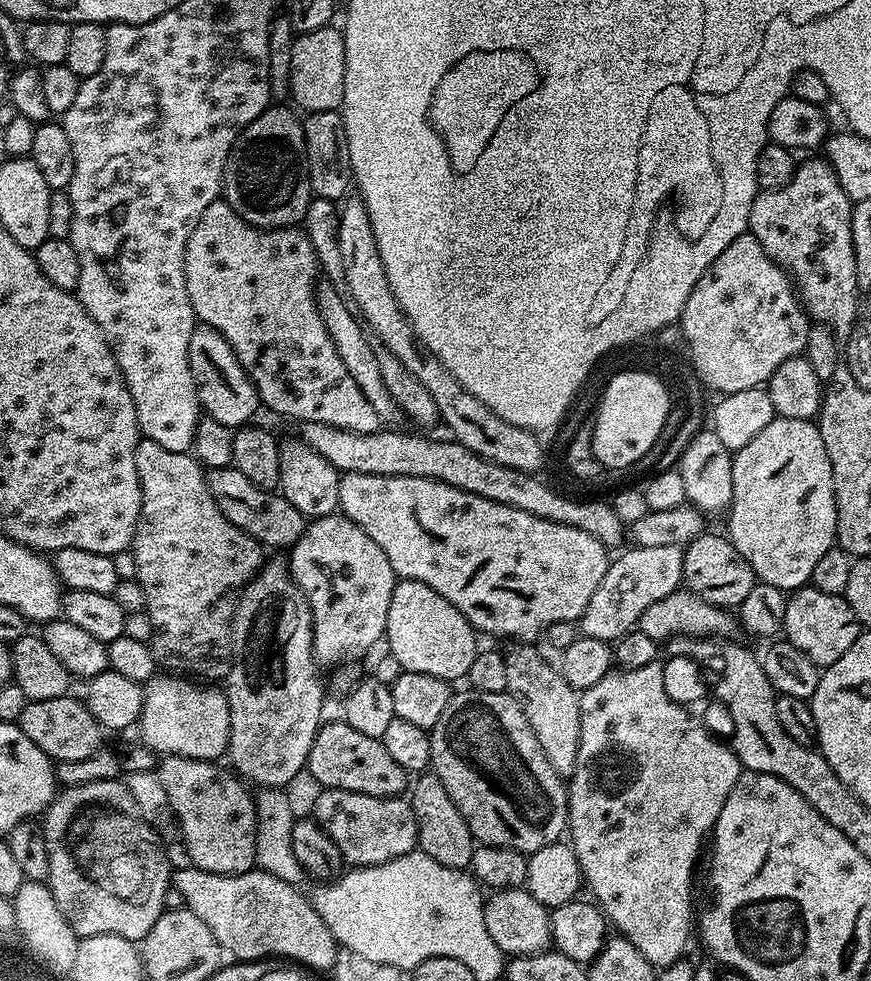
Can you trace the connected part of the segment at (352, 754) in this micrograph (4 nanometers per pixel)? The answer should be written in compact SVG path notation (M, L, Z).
M343 722L321 723L308 755L306 772L320 783L321 789L337 788L371 796L400 796L403 788L407 789L410 784L409 773L390 758L383 739L358 734L354 726Z

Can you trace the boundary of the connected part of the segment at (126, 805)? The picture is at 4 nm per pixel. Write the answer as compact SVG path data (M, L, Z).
M120 778L91 780L85 784L69 784L61 787L43 813L42 827L46 838L46 850L50 854L50 870L46 883L54 894L54 902L58 902L58 910L62 910L62 918L66 918L66 922L70 922L70 926L76 932L77 937L117 936L133 942L143 941L144 936L150 934L150 926L154 926L154 922L158 922L160 913L165 911L164 899L167 898L168 892L170 896L170 867L168 868L168 856L164 853L163 846L156 841L157 829L150 823L146 813L139 808L125 781Z

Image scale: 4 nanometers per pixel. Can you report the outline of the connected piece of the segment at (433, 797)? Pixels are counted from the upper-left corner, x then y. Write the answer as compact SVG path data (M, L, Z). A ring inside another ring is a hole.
M433 772L421 773L413 781L411 792L409 804L414 810L415 821L418 822L417 845L419 849L430 854L436 862L450 866L451 869L467 869L472 862L476 841L472 836L472 831L466 826L461 811L454 805L450 794L446 793L441 780Z

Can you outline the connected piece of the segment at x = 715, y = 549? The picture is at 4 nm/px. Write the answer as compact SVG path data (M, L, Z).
M711 530L701 532L684 548L682 574L684 575L682 584L687 591L714 606L729 610L739 609L742 598L746 598L746 594L750 594L750 590L754 590L758 582L750 562L746 562L742 554L738 554L738 550L732 545L727 535L720 533L719 536Z

